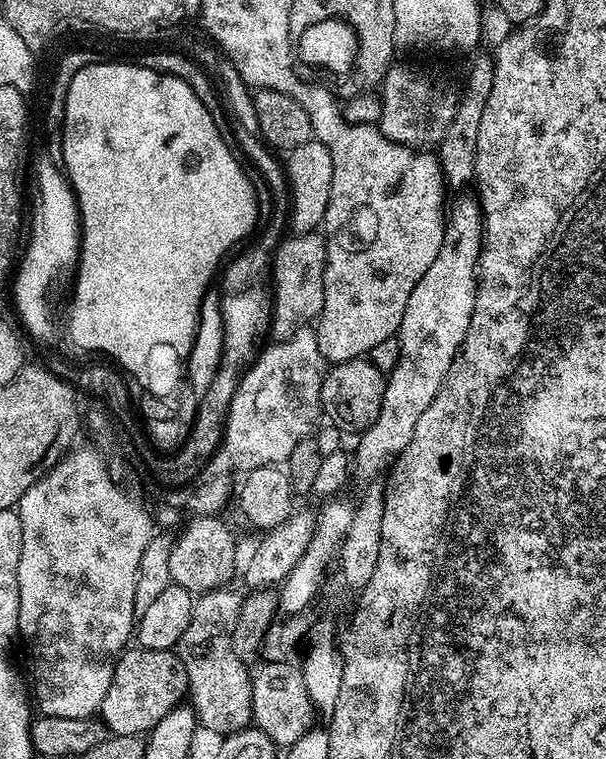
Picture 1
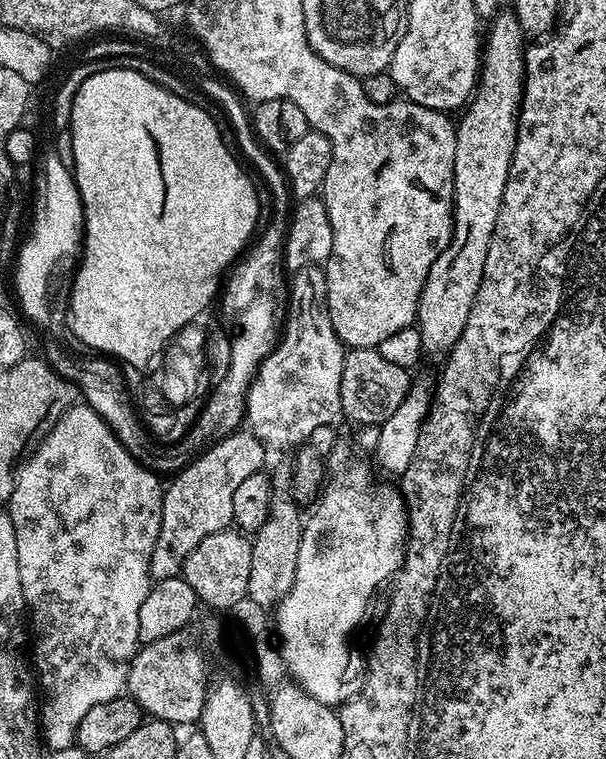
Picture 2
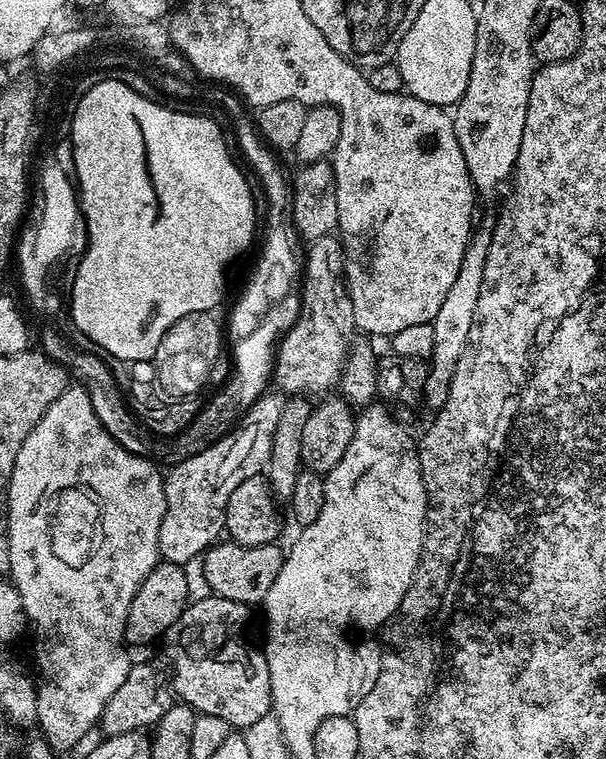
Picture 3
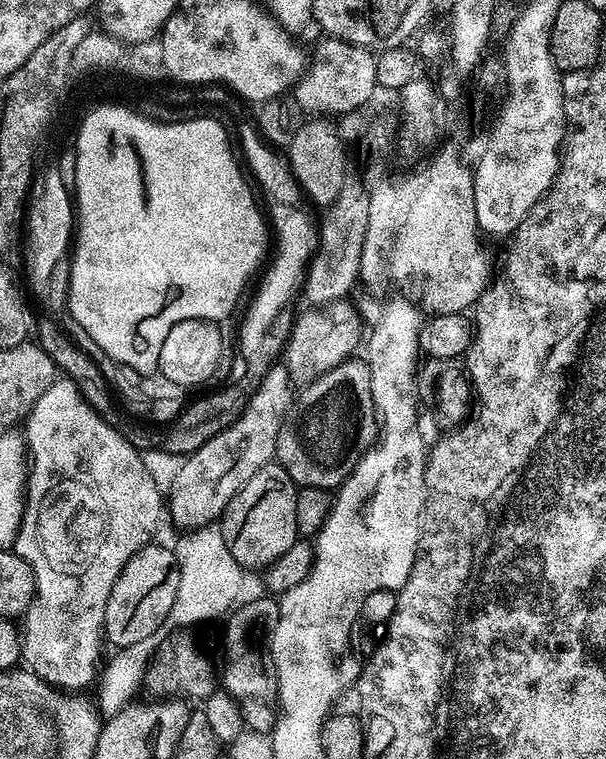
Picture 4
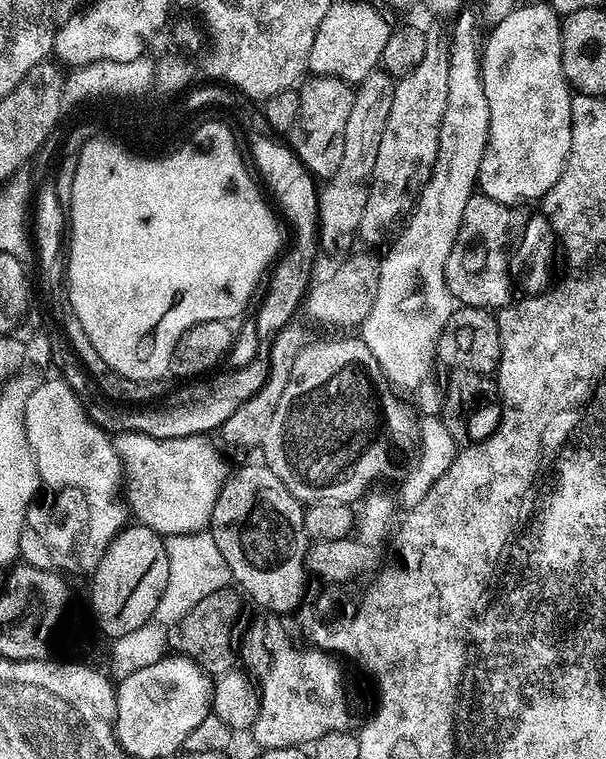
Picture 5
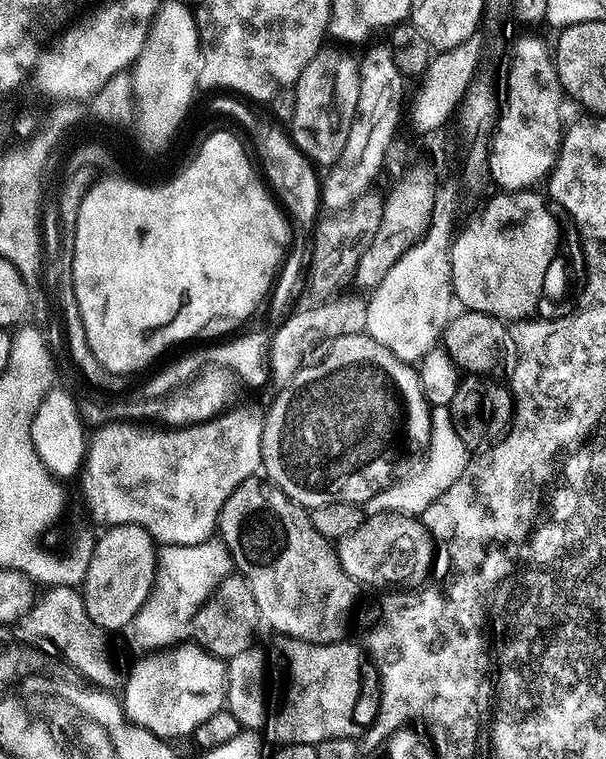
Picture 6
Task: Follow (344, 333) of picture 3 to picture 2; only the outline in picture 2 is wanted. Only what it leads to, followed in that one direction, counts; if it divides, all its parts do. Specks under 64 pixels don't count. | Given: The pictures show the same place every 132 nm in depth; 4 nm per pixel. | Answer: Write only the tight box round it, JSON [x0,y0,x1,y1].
[246,268,346,449]

